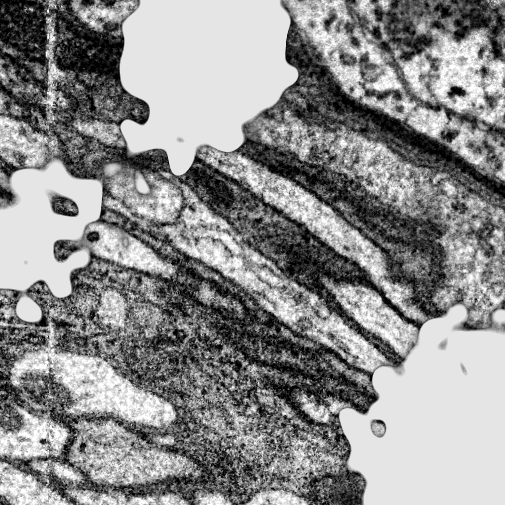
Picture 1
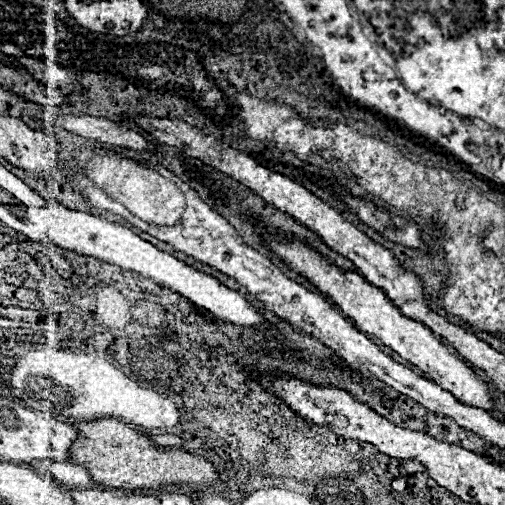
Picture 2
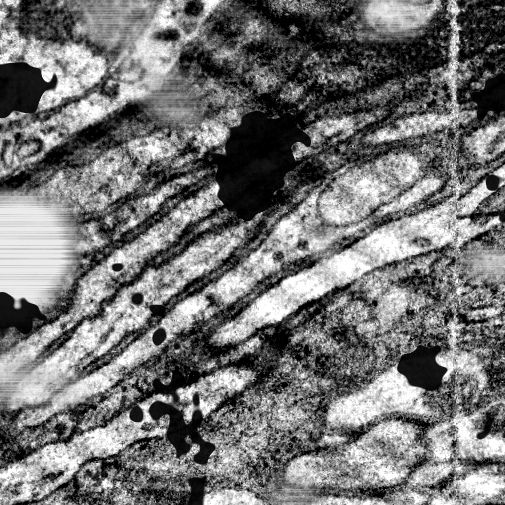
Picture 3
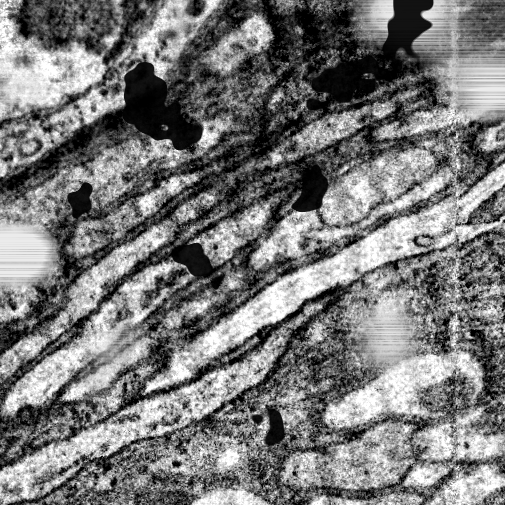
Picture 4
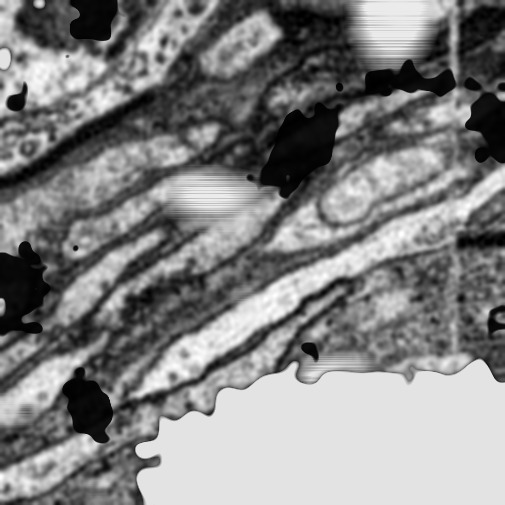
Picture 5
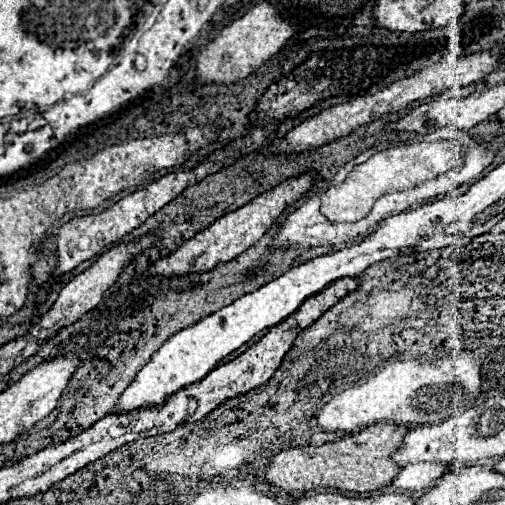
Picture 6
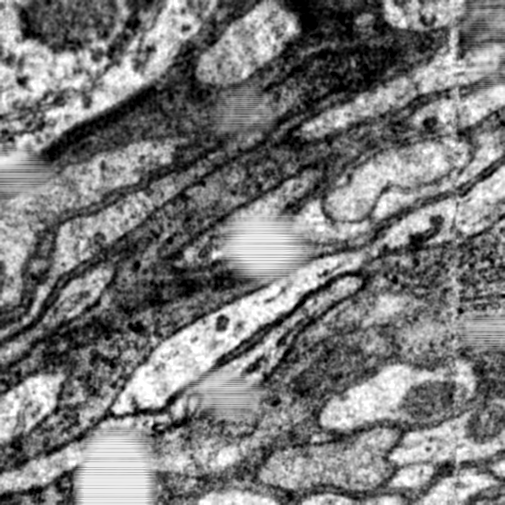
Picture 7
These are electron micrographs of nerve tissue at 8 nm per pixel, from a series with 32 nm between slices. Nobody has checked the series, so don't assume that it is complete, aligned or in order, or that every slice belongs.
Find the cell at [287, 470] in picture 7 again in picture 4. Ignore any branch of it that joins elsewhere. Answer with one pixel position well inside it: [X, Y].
[378, 458]

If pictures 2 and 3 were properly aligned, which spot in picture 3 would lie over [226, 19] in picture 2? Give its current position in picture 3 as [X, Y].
[278, 19]

